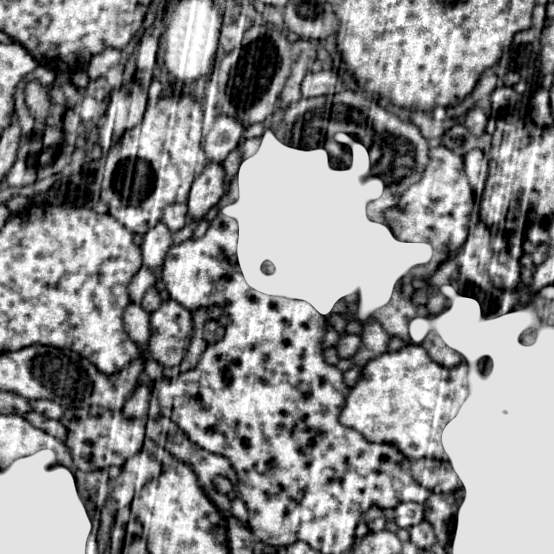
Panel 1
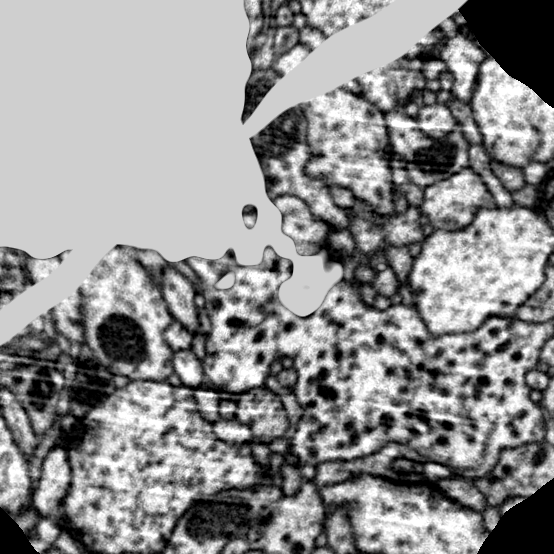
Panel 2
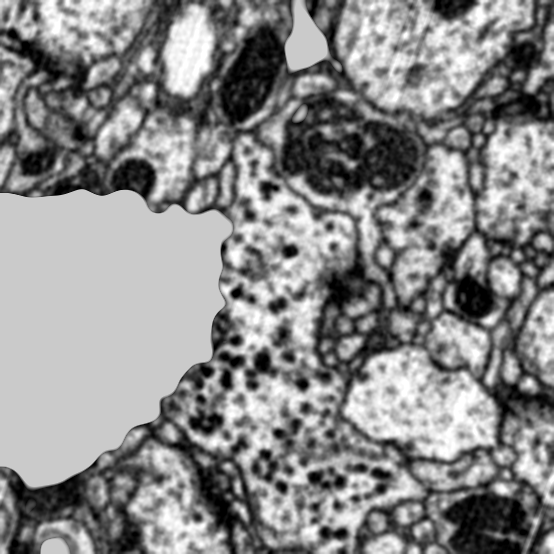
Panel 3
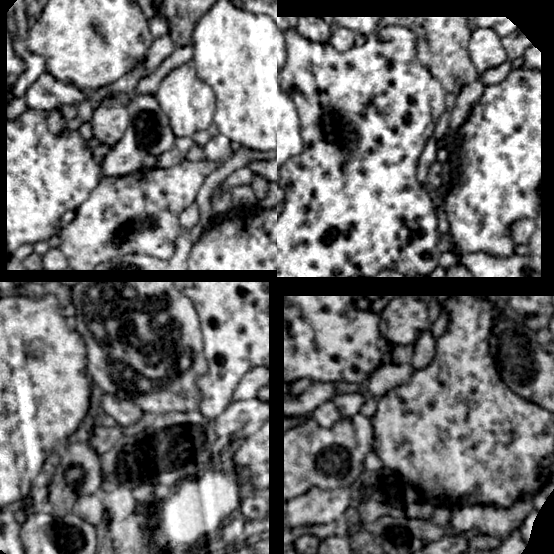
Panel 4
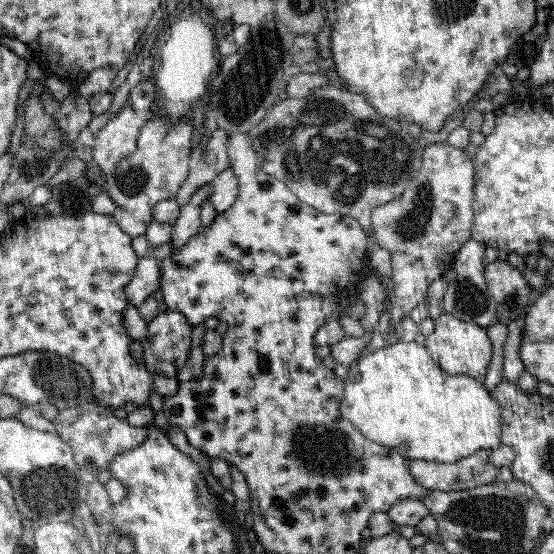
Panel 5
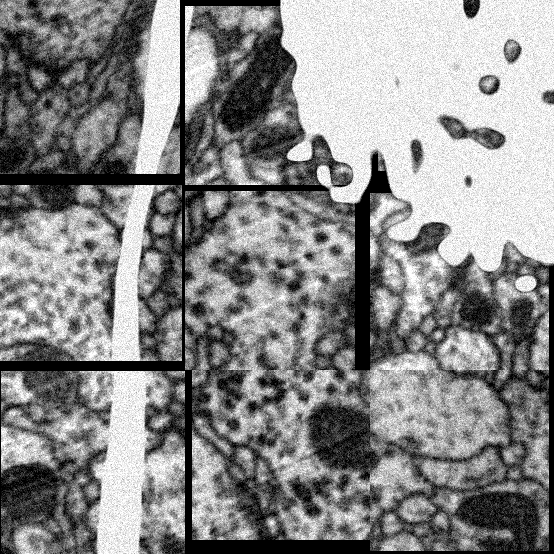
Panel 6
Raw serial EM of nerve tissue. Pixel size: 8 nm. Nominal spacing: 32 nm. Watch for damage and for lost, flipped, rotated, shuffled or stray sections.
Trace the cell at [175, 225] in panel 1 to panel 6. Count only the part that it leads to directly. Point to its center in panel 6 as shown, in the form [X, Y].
[168, 203]

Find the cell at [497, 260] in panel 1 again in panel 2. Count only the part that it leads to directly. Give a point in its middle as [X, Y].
[438, 122]

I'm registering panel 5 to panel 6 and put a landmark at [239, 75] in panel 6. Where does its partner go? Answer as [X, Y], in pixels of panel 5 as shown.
[234, 68]

